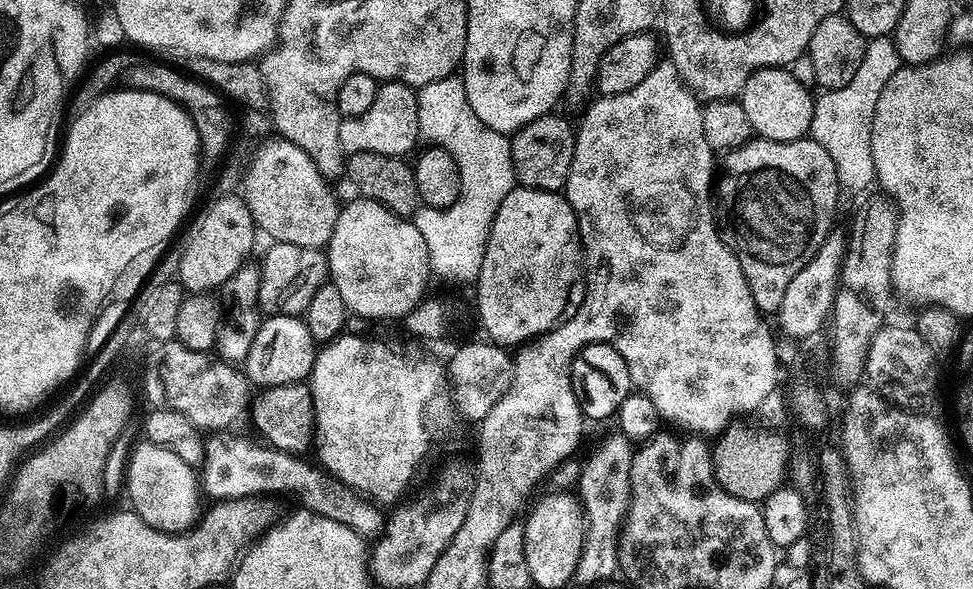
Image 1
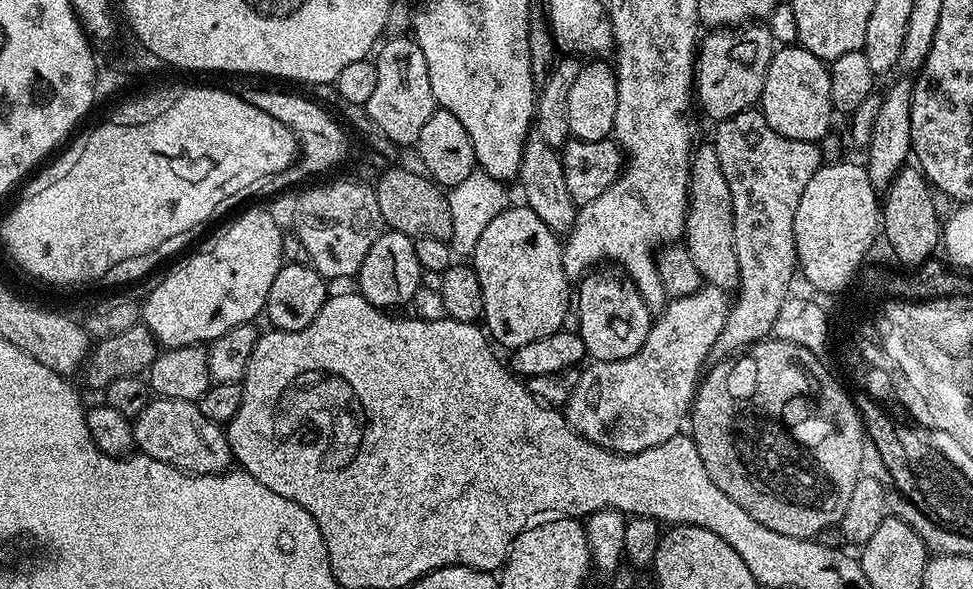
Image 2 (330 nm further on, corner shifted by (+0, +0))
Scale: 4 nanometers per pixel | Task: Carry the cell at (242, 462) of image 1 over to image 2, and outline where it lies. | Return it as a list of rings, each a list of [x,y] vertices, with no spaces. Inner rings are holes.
[[[149,399],[140,416],[135,417],[132,433],[136,439],[135,447],[143,455],[154,458],[158,462],[166,462],[170,466],[190,472],[194,476],[219,476],[233,467],[232,451],[228,445],[228,433],[221,425],[206,418],[202,414],[199,403],[191,400]]]

